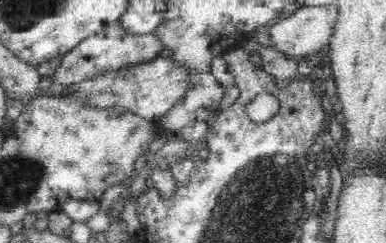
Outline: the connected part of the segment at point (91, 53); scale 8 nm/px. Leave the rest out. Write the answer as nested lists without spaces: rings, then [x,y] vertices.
[[[119,18],[116,23],[113,23],[113,26],[87,37],[79,45],[73,47],[71,51],[61,56],[59,58],[60,64],[55,69],[51,80],[65,86],[81,83],[107,71],[117,71],[117,69],[123,67],[153,61],[165,49],[167,49],[167,46],[164,45],[164,41],[158,33],[150,32],[137,35],[135,32],[130,32],[128,28],[125,28],[122,19]]]

